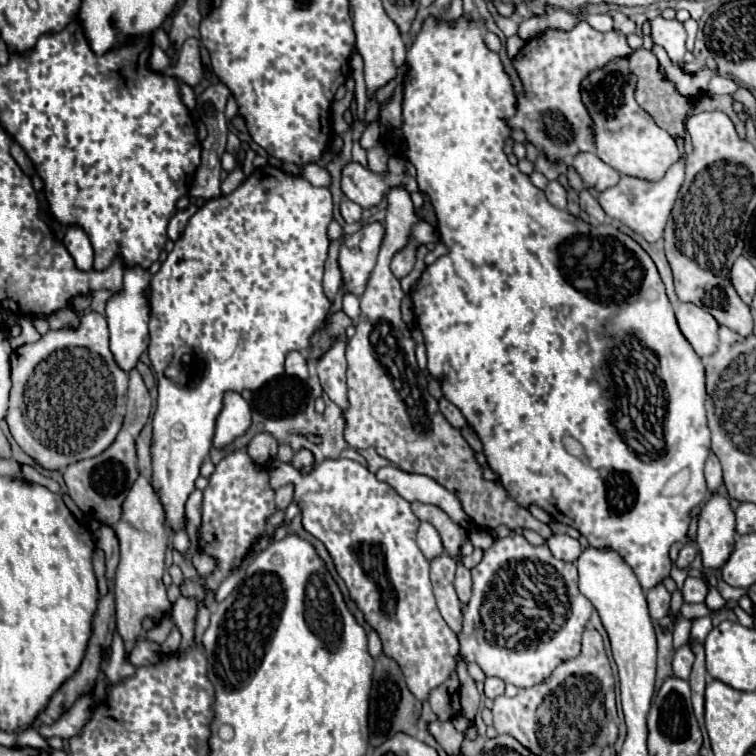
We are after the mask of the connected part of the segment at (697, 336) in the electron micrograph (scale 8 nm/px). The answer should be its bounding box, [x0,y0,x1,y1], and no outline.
[676,303,718,357]

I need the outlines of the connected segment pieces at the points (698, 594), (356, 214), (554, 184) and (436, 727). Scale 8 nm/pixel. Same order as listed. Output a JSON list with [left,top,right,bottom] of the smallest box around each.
[[682,577,708,603],[340,199,362,223],[544,181,566,209],[428,721,464,755]]

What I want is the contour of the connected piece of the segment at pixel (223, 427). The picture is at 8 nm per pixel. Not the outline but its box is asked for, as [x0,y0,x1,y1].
[212,391,250,449]

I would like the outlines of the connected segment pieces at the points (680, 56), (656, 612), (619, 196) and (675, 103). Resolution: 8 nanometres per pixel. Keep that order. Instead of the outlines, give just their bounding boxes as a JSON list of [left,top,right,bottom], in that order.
[[650,17,686,63],[646,585,670,621],[598,157,684,243],[630,49,696,139]]

